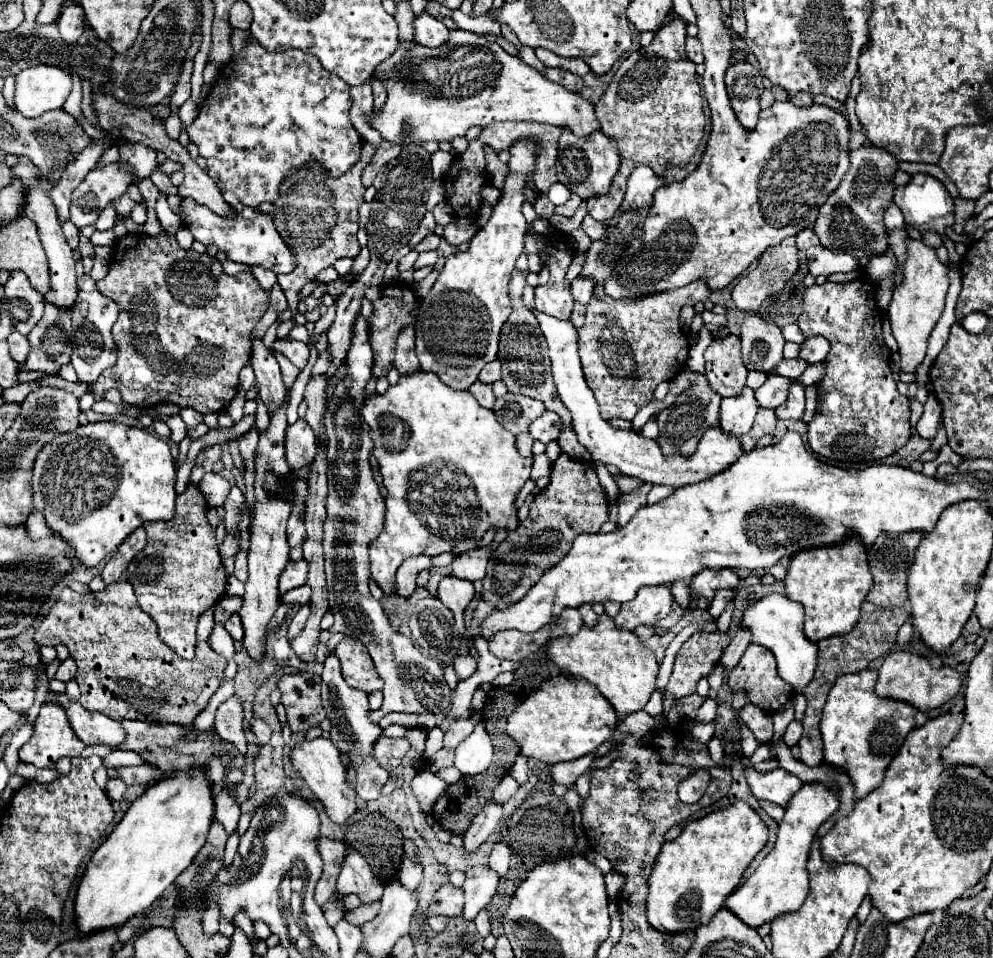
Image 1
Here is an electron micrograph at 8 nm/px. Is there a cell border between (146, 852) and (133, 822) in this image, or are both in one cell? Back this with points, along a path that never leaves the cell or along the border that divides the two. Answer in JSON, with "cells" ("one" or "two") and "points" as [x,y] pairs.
{"cells":"one","points":[[136,837]]}

